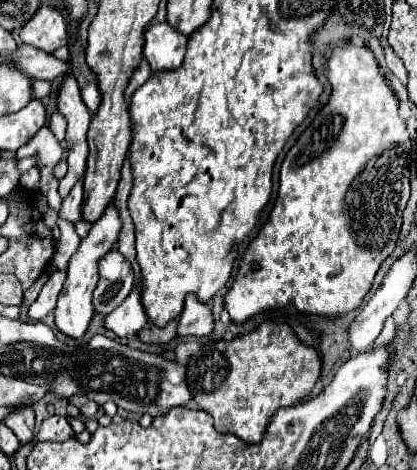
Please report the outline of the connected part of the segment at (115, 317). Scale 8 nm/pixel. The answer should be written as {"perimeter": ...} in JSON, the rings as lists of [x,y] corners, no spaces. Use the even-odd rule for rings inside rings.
{"perimeter":[[[138,285],[138,289],[134,289],[120,307],[102,319],[102,325],[118,337],[136,335],[148,323],[148,317],[140,303],[140,287],[142,285]]]}

